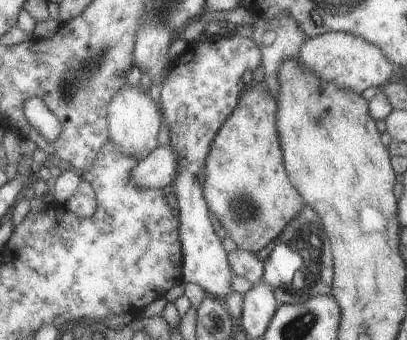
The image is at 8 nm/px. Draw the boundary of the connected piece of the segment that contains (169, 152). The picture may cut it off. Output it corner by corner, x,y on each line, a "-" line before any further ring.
159,144
156,150
148,158
141,160
130,174
132,182
140,188
163,189
172,185
174,178
178,176
178,156
174,148
169,144

